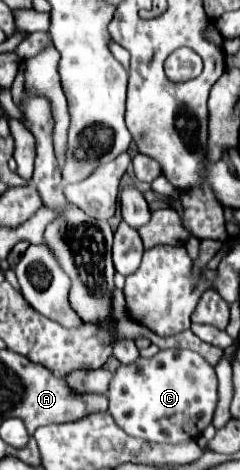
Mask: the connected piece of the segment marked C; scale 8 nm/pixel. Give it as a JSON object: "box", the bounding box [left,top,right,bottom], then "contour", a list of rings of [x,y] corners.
{"box":[109,350,217,444],"contour":[[[159,350],[153,358],[121,364],[109,384],[109,414],[129,436],[157,444],[177,444],[199,438],[217,408],[217,374],[193,350]]]}

